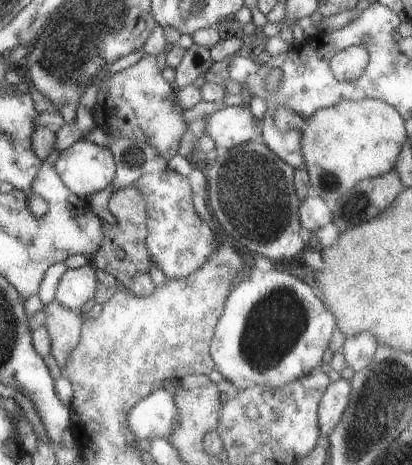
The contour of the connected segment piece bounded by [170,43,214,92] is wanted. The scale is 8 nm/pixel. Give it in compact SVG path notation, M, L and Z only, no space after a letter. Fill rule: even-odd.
M192 43L184 50L179 64L173 68L174 76L170 84L178 91L181 87L192 83L197 76L205 73L214 61L214 51L202 45Z

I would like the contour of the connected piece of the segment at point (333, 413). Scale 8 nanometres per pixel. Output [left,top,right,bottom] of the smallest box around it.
[316,377,349,445]

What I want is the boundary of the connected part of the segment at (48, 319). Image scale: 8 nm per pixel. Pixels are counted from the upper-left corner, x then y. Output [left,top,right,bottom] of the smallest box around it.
[41,300,82,369]

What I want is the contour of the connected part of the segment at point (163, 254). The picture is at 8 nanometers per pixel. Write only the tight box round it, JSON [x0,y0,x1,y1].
[130,169,222,278]

